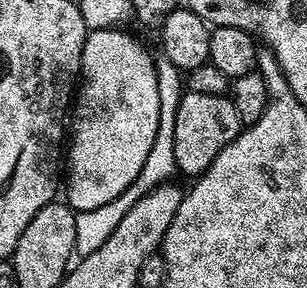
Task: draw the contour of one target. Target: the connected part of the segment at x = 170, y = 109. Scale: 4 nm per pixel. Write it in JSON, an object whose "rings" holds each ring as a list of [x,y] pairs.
{"rings":[[[163,56],[157,57],[155,63],[158,82],[158,136],[154,136],[154,148],[150,148],[150,156],[146,156],[146,164],[142,164],[142,172],[134,180],[134,184],[130,184],[130,188],[126,188],[126,192],[122,192],[122,196],[110,200],[110,204],[106,204],[102,208],[82,210],[77,213],[74,247],[77,255],[83,256],[97,250],[106,240],[106,236],[110,236],[110,232],[114,232],[114,228],[118,228],[118,220],[122,220],[122,216],[126,216],[126,212],[130,212],[130,208],[134,208],[134,204],[138,200],[142,200],[156,186],[165,185],[171,179],[168,177],[177,173],[174,160],[174,120],[182,93],[182,71]]]}

